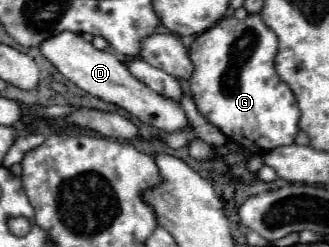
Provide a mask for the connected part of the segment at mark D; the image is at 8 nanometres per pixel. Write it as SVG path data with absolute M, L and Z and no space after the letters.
M64 31L56 37L50 37L40 45L40 51L64 77L68 77L80 89L84 89L86 93L90 93L102 101L122 107L124 111L128 111L142 123L152 125L152 127L166 131L166 133L190 129L190 121L178 101L168 99L168 97L152 91L144 83L140 83L136 77L132 77L132 73L126 69L126 65L122 61L118 61L110 51L94 49L92 43L84 41L78 33Z

